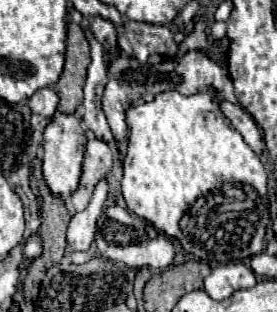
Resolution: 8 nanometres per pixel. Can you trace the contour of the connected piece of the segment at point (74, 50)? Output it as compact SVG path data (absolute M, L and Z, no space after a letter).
M68 24L68 52L66 66L56 82L56 90L60 96L58 110L64 114L74 112L82 104L82 88L86 82L86 68L90 64L90 44L80 28L80 24Z

